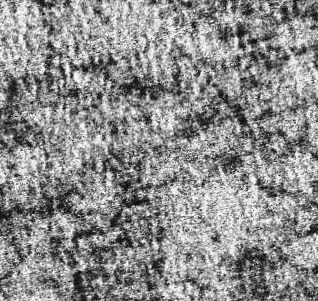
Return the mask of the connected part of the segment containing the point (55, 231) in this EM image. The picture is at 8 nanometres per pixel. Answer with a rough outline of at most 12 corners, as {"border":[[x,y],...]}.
{"border":[[65,208],[47,216],[53,240],[69,244],[83,230],[83,220]]}

